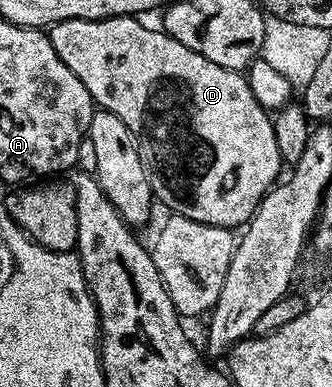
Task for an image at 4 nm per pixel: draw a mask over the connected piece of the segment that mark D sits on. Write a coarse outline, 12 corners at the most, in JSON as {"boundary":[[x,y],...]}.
{"boundary":[[136,16],[51,47],[170,214],[244,226],[282,176],[238,70]]}

